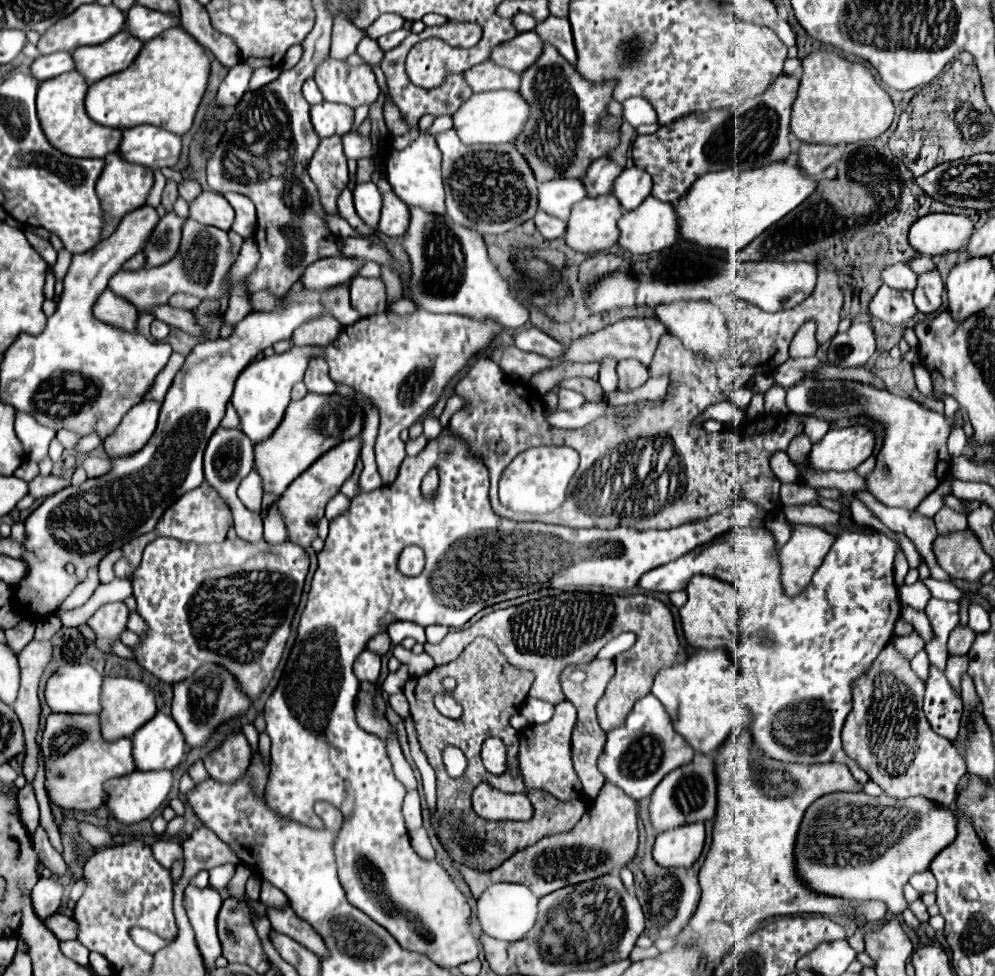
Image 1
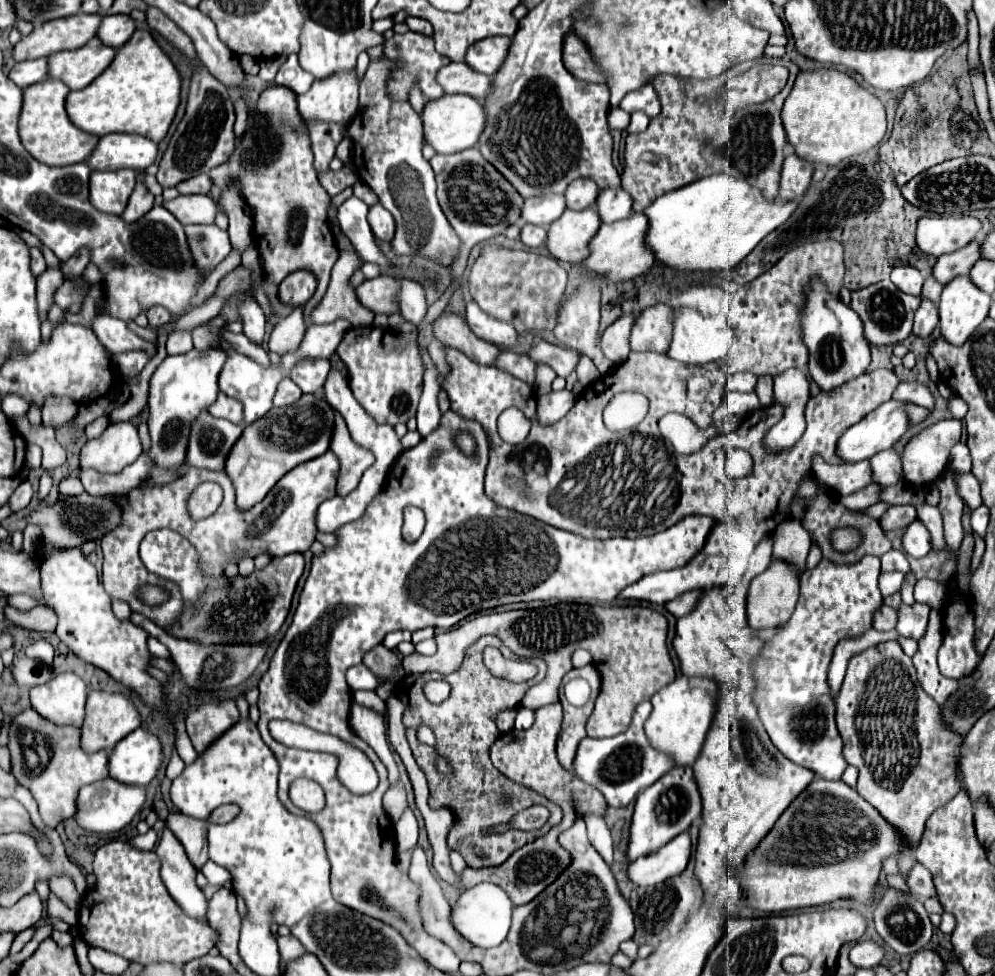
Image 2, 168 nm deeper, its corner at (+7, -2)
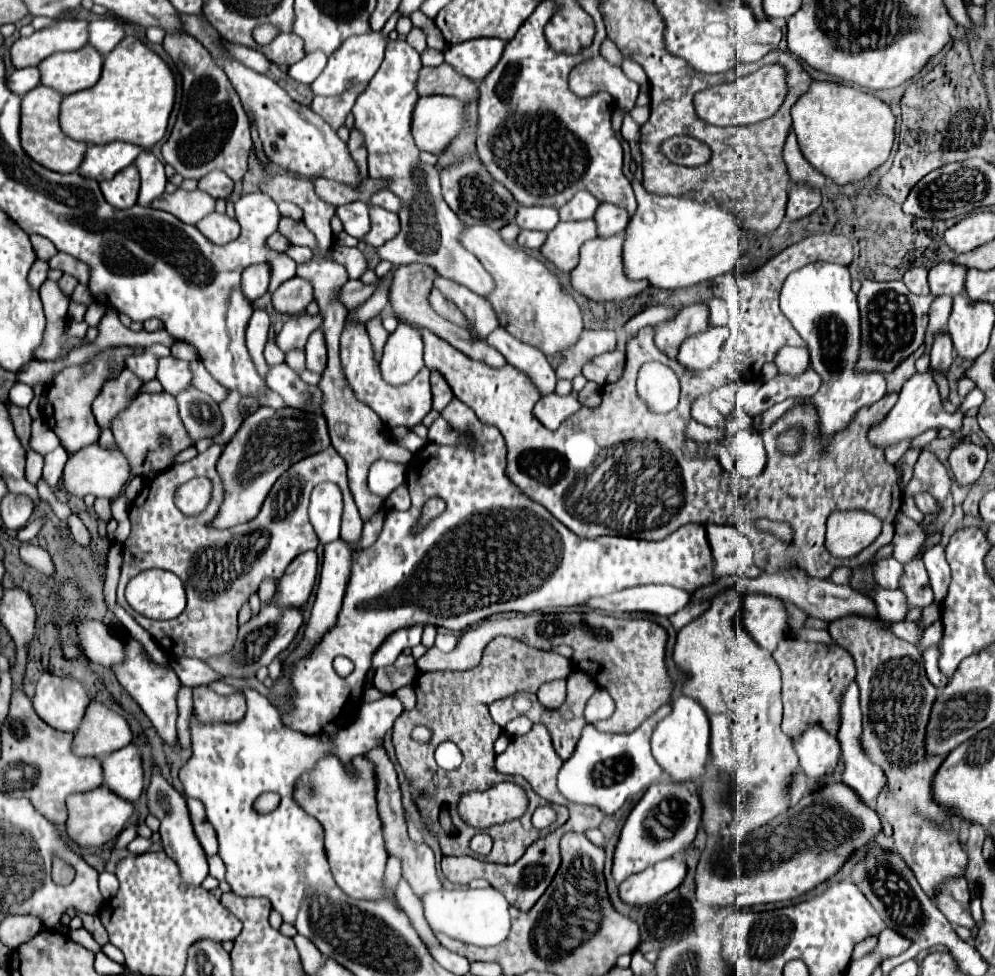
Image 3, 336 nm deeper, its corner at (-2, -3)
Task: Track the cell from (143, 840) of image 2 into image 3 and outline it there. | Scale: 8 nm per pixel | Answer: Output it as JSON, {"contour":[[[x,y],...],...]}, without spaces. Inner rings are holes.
{"contour":[[[139,836],[135,840],[131,840],[131,844],[127,844],[127,850],[131,854],[143,854],[149,848],[151,848],[151,840],[149,838],[139,838]]]}

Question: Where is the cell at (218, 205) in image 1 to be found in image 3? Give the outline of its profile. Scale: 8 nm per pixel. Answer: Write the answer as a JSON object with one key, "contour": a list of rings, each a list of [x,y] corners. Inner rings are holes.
{"contour":[[[177,188],[173,194],[165,192],[163,198],[155,198],[155,202],[151,202],[151,208],[171,212],[185,224],[197,224],[199,220],[203,220],[207,214],[215,210],[215,198],[211,198],[203,190],[185,192]]]}

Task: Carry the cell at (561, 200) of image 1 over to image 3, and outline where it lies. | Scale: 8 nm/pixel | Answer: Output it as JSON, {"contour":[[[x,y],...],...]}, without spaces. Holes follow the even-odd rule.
{"contour":[[[519,206],[515,216],[515,224],[521,230],[549,232],[557,226],[557,222],[559,222],[559,212],[557,208],[551,208],[551,206],[529,206],[529,208]]]}

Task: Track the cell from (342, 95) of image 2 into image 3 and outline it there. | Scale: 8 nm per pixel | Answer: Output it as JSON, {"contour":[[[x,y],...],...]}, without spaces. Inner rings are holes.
{"contour":[[[381,30],[371,32],[371,34],[363,34],[363,36],[347,38],[347,42],[343,42],[343,46],[339,46],[339,50],[335,50],[335,54],[329,56],[329,62],[327,62],[325,70],[311,84],[313,94],[317,94],[317,96],[337,96],[337,94],[343,94],[347,88],[351,88],[357,82],[369,82],[373,78],[375,70],[379,70],[379,64],[383,62],[385,46],[387,46],[387,38],[383,36]]]}

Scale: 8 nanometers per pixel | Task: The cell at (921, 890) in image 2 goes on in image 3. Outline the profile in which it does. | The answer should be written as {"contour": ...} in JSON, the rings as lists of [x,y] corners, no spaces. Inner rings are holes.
{"contour":[[[953,878],[951,882],[947,882],[947,886],[943,884],[943,888],[939,888],[937,908],[945,914],[945,918],[953,926],[963,926],[967,930],[973,930],[977,926],[977,922],[971,916],[969,902],[971,902],[971,892],[965,878]]]}

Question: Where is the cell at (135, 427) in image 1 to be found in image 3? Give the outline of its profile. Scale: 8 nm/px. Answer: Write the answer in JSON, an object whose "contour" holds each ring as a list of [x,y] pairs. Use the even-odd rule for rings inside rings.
{"contour":[[[91,444],[77,450],[73,456],[69,456],[63,468],[61,482],[63,482],[63,490],[77,498],[85,498],[87,494],[91,494],[95,498],[113,500],[123,492],[123,486],[127,484],[129,478],[131,478],[131,468],[119,448],[107,450],[107,448],[101,448],[99,444]]]}

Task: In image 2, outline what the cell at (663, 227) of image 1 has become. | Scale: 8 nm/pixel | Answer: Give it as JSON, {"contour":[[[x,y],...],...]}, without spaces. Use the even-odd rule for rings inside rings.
{"contour":[[[632,213],[628,219],[620,219],[614,223],[602,223],[594,239],[590,241],[590,257],[582,261],[586,271],[606,275],[610,281],[628,281],[654,265],[654,255],[646,247],[646,231],[648,219],[642,213]]]}

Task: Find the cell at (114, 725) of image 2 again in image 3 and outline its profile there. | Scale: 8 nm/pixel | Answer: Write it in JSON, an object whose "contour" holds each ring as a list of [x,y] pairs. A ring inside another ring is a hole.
{"contour":[[[91,702],[87,714],[75,732],[75,754],[103,758],[119,748],[125,748],[131,742],[131,730],[123,716],[115,710]]]}

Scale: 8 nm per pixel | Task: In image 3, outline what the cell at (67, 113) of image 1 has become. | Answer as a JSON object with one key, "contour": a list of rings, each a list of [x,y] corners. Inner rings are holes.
{"contour":[[[39,84],[35,90],[29,90],[23,100],[21,100],[21,146],[25,150],[25,154],[31,156],[31,160],[39,162],[43,168],[47,170],[55,170],[55,172],[75,172],[85,156],[87,144],[85,142],[77,142],[73,138],[69,138],[67,134],[63,134],[61,126],[59,126],[59,104],[61,104],[61,94],[51,90],[49,86]]]}

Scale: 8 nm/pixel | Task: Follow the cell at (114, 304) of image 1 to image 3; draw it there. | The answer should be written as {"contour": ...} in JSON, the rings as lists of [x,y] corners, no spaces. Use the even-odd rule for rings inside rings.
{"contour":[[[155,344],[151,348],[145,348],[143,354],[139,356],[131,356],[127,358],[127,368],[139,376],[143,380],[143,384],[147,384],[149,380],[155,378],[155,370],[157,370],[157,360],[161,356],[169,356],[169,348],[167,346],[161,346],[161,344]]]}

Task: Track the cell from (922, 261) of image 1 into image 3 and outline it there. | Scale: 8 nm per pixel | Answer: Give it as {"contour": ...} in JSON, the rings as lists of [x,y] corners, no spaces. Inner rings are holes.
{"contour":[[[939,296],[933,300],[929,308],[929,324],[927,324],[927,334],[925,334],[925,350],[929,352],[931,342],[935,340],[935,334],[947,332],[947,320],[951,316],[951,306],[953,298],[949,296]]]}

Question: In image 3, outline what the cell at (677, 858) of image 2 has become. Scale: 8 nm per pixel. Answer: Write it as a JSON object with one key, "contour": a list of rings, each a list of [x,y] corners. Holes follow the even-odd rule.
{"contour":[[[673,856],[649,866],[647,870],[629,876],[619,886],[619,896],[625,904],[643,906],[675,890],[685,878],[687,866],[683,856]]]}

